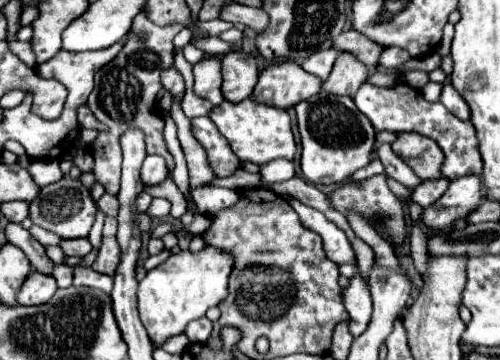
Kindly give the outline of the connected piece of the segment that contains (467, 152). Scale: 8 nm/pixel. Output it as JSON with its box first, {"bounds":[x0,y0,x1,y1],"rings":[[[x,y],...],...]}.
{"bounds":[353,83,483,179],"rings":[[[365,83],[353,99],[357,109],[371,119],[377,131],[383,131],[383,129],[396,132],[413,131],[437,141],[437,145],[445,153],[445,163],[443,163],[445,178],[455,179],[467,173],[481,175],[483,161],[479,157],[479,143],[475,137],[475,129],[471,129],[471,121],[457,119],[453,113],[447,111],[445,105],[425,101],[423,95],[417,89],[409,87],[407,83],[399,83],[395,87],[377,87],[377,85]]]}

